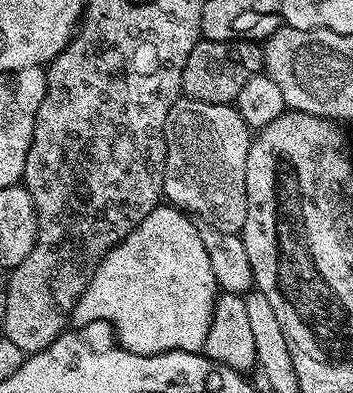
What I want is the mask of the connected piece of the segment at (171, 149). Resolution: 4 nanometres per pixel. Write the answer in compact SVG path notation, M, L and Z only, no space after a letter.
M182 97L167 113L165 122L165 185L163 195L172 206L196 217L202 224L224 235L240 233L247 221L247 153L251 128L243 121L236 106L208 103Z

